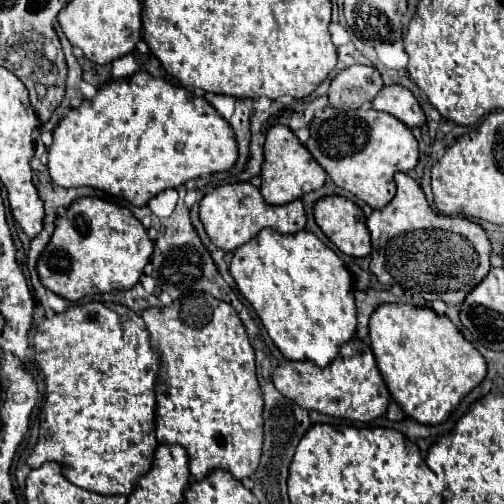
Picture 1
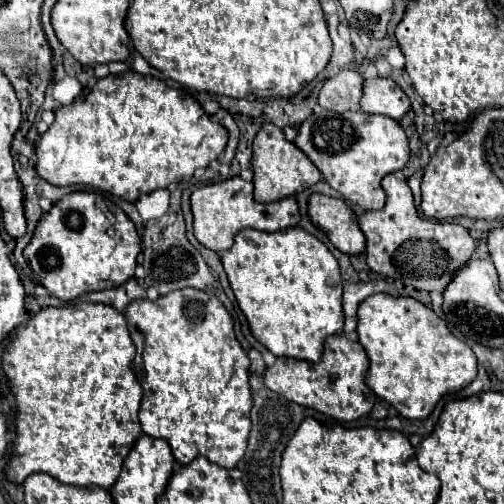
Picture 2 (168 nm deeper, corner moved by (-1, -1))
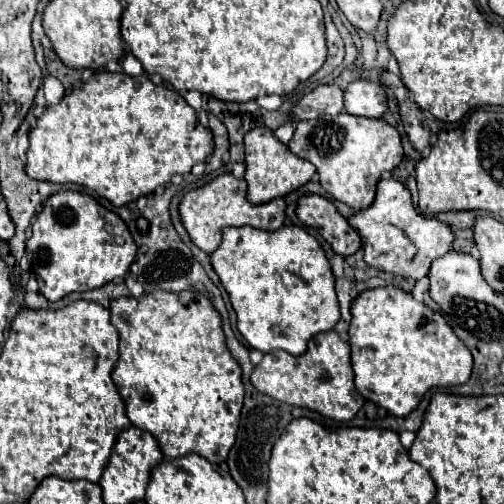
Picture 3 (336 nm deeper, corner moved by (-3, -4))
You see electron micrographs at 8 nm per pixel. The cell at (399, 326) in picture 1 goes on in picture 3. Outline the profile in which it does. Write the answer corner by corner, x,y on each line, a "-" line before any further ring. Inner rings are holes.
389,285
359,293
359,297
355,297
355,301
351,303
351,315
353,319
349,325
349,345
351,365
355,371
355,387
367,401
373,401
395,417
405,417
419,405
429,389
467,383
473,369
471,351
453,333
451,325
441,313
429,309
421,301
415,301
413,295
403,291
401,287

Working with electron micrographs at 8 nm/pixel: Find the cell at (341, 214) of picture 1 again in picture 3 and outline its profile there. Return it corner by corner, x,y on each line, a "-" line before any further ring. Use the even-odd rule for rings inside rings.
321,195
299,197
297,217
303,221
303,225
317,229
335,253
347,257
361,249
359,233
347,223
347,219
335,209
329,199

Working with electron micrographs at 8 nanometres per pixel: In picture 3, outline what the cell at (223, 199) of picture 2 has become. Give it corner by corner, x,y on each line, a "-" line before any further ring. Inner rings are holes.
231,173
219,175
211,183
197,187
179,201
179,215
183,221
183,227
187,229
191,241
205,253
213,253
215,247
219,245
219,231
223,227
243,227
251,225
263,231
277,231
283,227
285,219
285,201
283,199
273,199
269,203
253,205
245,199
247,183
243,179
235,179

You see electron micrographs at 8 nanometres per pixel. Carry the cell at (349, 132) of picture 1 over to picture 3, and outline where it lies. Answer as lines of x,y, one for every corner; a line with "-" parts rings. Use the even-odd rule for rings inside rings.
349,113
335,117
319,117
315,121
299,121
287,145
291,153
315,165
319,183
337,201
355,211
365,209
375,199
377,181
383,171
393,171
403,159
401,137
395,127
383,119
365,119

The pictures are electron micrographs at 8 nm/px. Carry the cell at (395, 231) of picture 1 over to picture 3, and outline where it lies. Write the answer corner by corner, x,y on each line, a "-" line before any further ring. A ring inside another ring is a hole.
383,177
377,183
373,203
367,209
351,215
349,223
361,237
365,253
363,259
367,265
413,281
427,277
431,261
451,251
451,243
455,237
449,225
437,221
435,217
423,217
421,213
417,213
407,187
393,177

